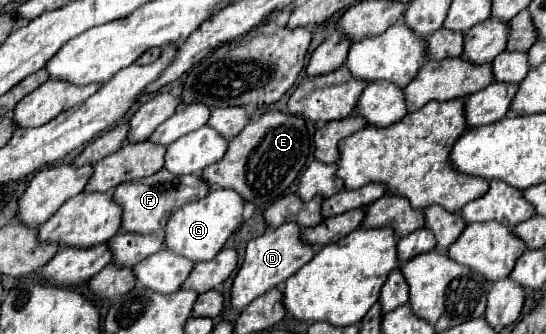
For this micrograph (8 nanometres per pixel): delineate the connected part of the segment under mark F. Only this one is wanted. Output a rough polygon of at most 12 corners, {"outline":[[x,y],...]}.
{"outline":[[161,169],[121,183],[121,229],[161,231],[173,211],[205,197],[197,175]]}

